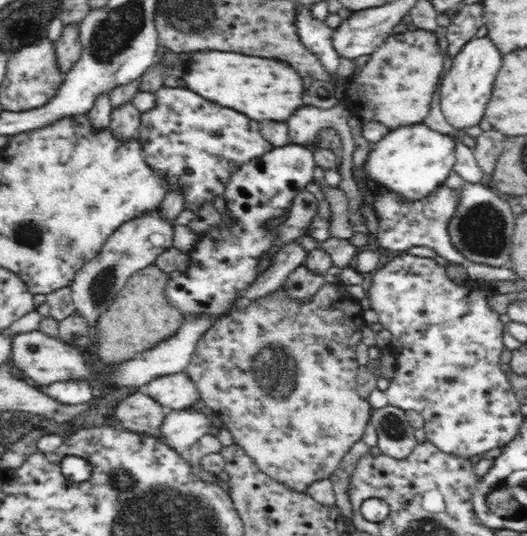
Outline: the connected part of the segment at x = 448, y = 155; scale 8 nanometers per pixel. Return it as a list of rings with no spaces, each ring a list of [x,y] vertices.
[[[423,122],[398,127],[373,144],[364,163],[366,187],[371,190],[372,186],[379,186],[380,190],[386,186],[406,199],[423,199],[449,177],[455,160],[455,140],[451,136],[434,131]]]

